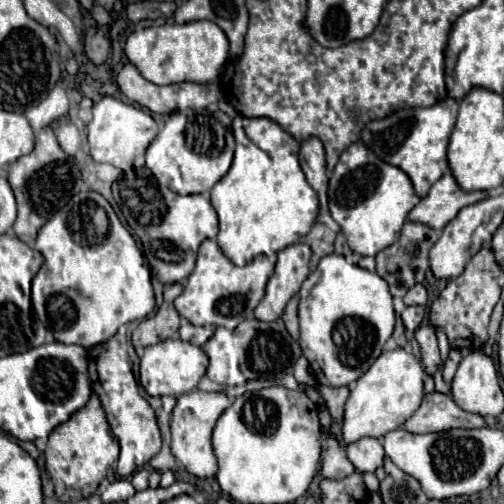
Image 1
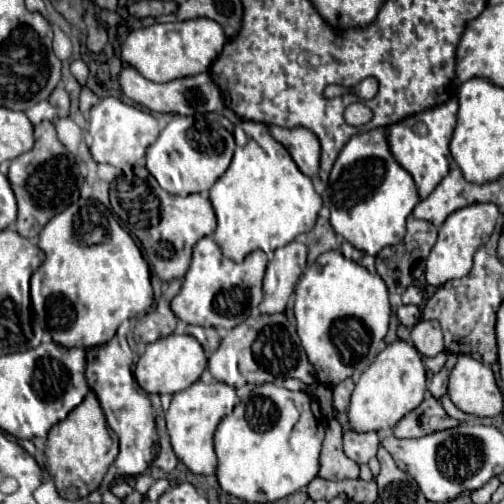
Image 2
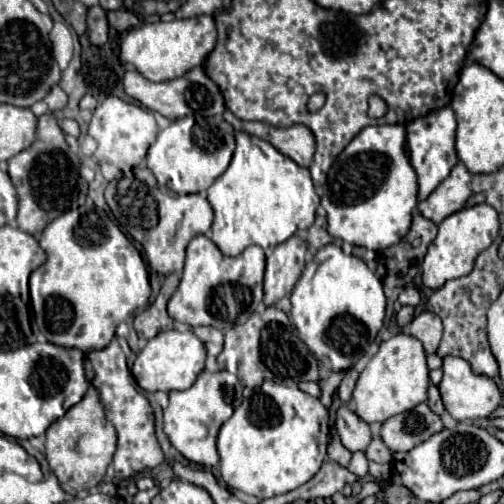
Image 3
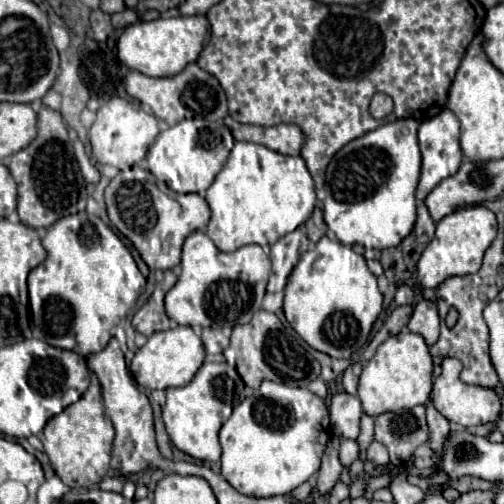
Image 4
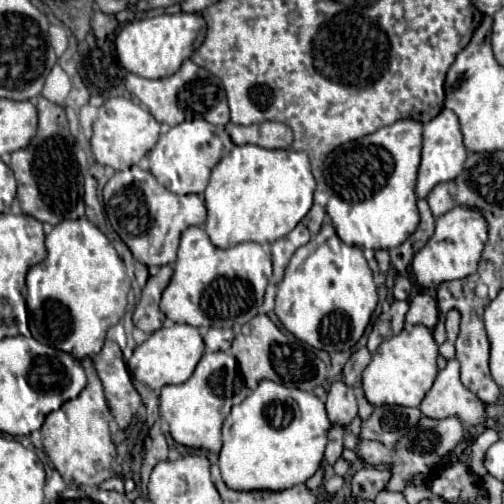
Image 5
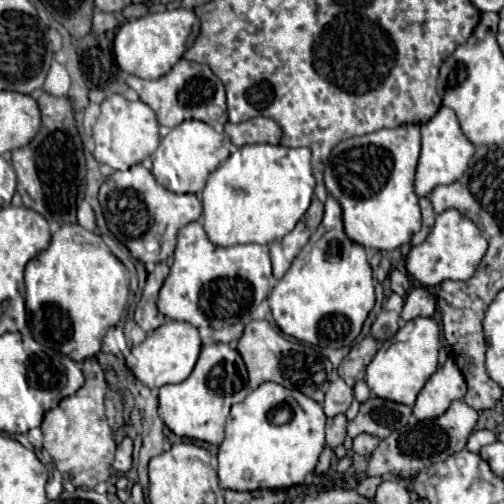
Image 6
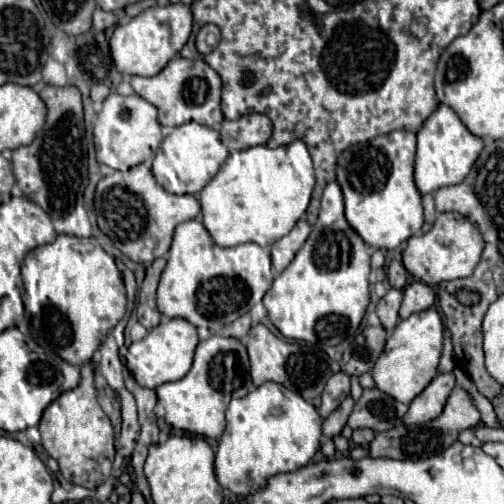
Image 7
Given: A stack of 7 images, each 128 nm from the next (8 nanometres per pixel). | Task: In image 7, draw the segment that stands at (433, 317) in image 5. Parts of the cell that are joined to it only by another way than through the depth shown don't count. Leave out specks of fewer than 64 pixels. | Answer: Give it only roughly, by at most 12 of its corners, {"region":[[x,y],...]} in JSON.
{"region":[[416,280],[404,288],[400,318],[434,306],[434,290]]}

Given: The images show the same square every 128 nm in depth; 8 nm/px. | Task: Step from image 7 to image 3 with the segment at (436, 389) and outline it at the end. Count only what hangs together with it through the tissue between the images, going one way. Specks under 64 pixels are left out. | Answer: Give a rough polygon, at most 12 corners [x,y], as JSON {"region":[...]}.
{"region":[[446,356],[440,390],[454,420],[488,418],[502,394],[466,360]]}

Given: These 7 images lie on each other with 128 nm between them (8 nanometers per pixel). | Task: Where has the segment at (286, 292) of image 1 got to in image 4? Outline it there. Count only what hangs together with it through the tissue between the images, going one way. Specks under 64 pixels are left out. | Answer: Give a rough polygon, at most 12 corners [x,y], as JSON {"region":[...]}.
{"region":[[302,230],[272,244],[268,292],[282,292],[310,248]]}

